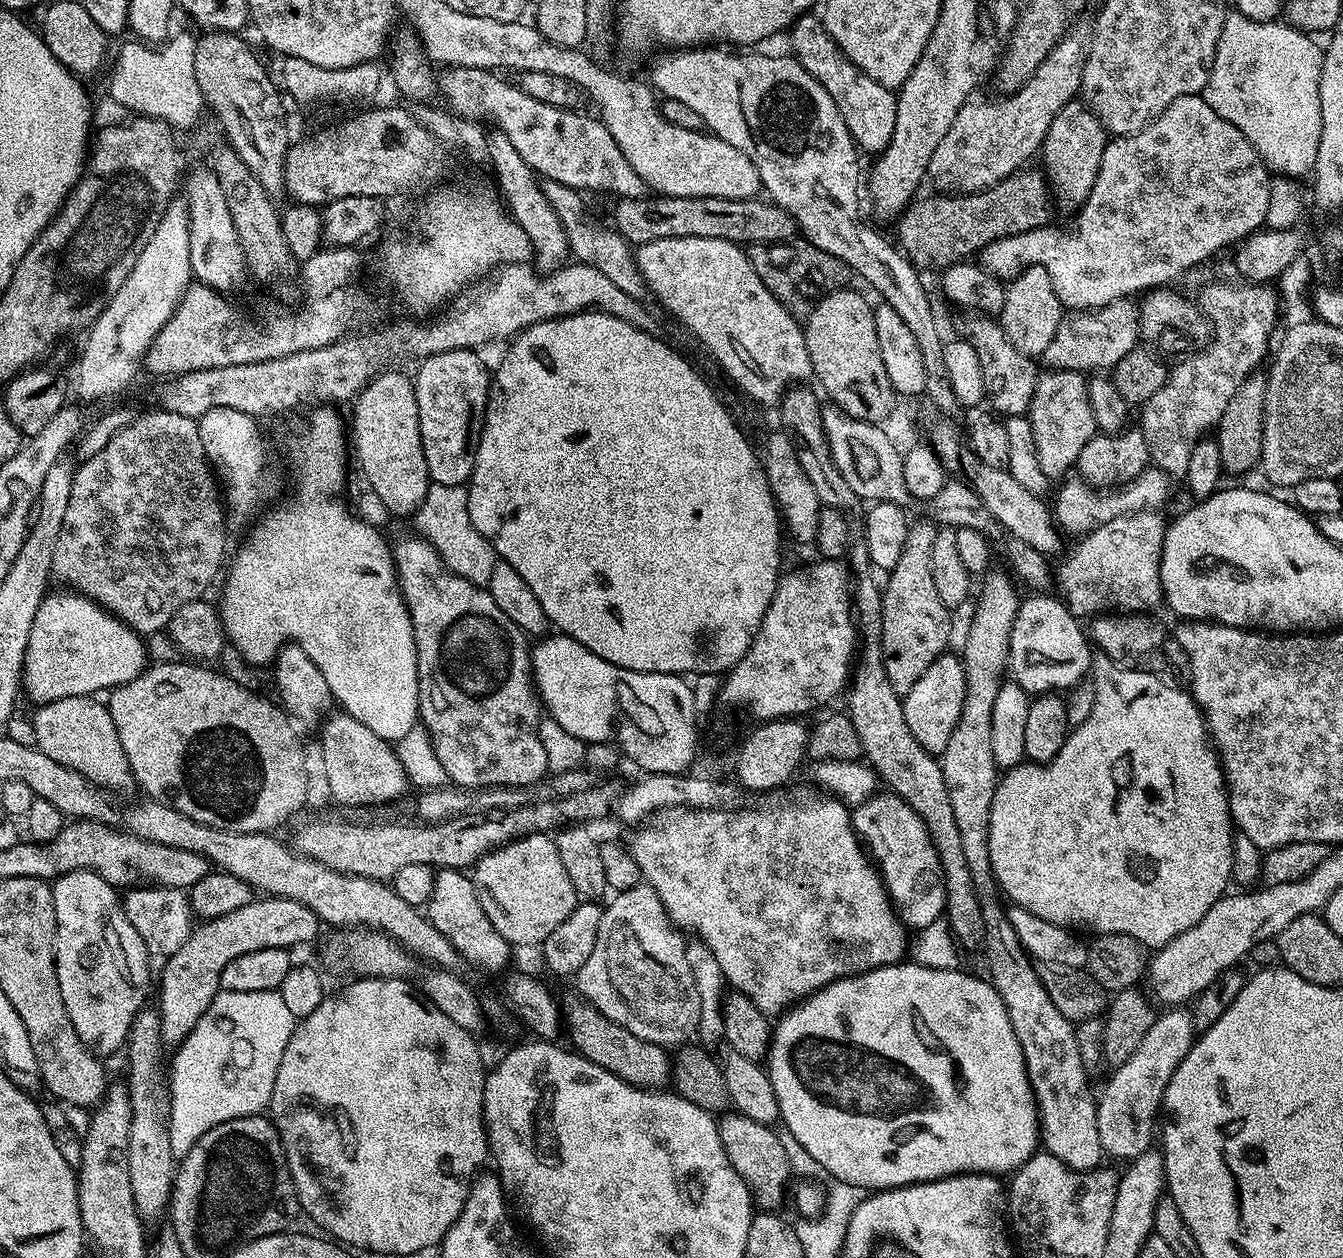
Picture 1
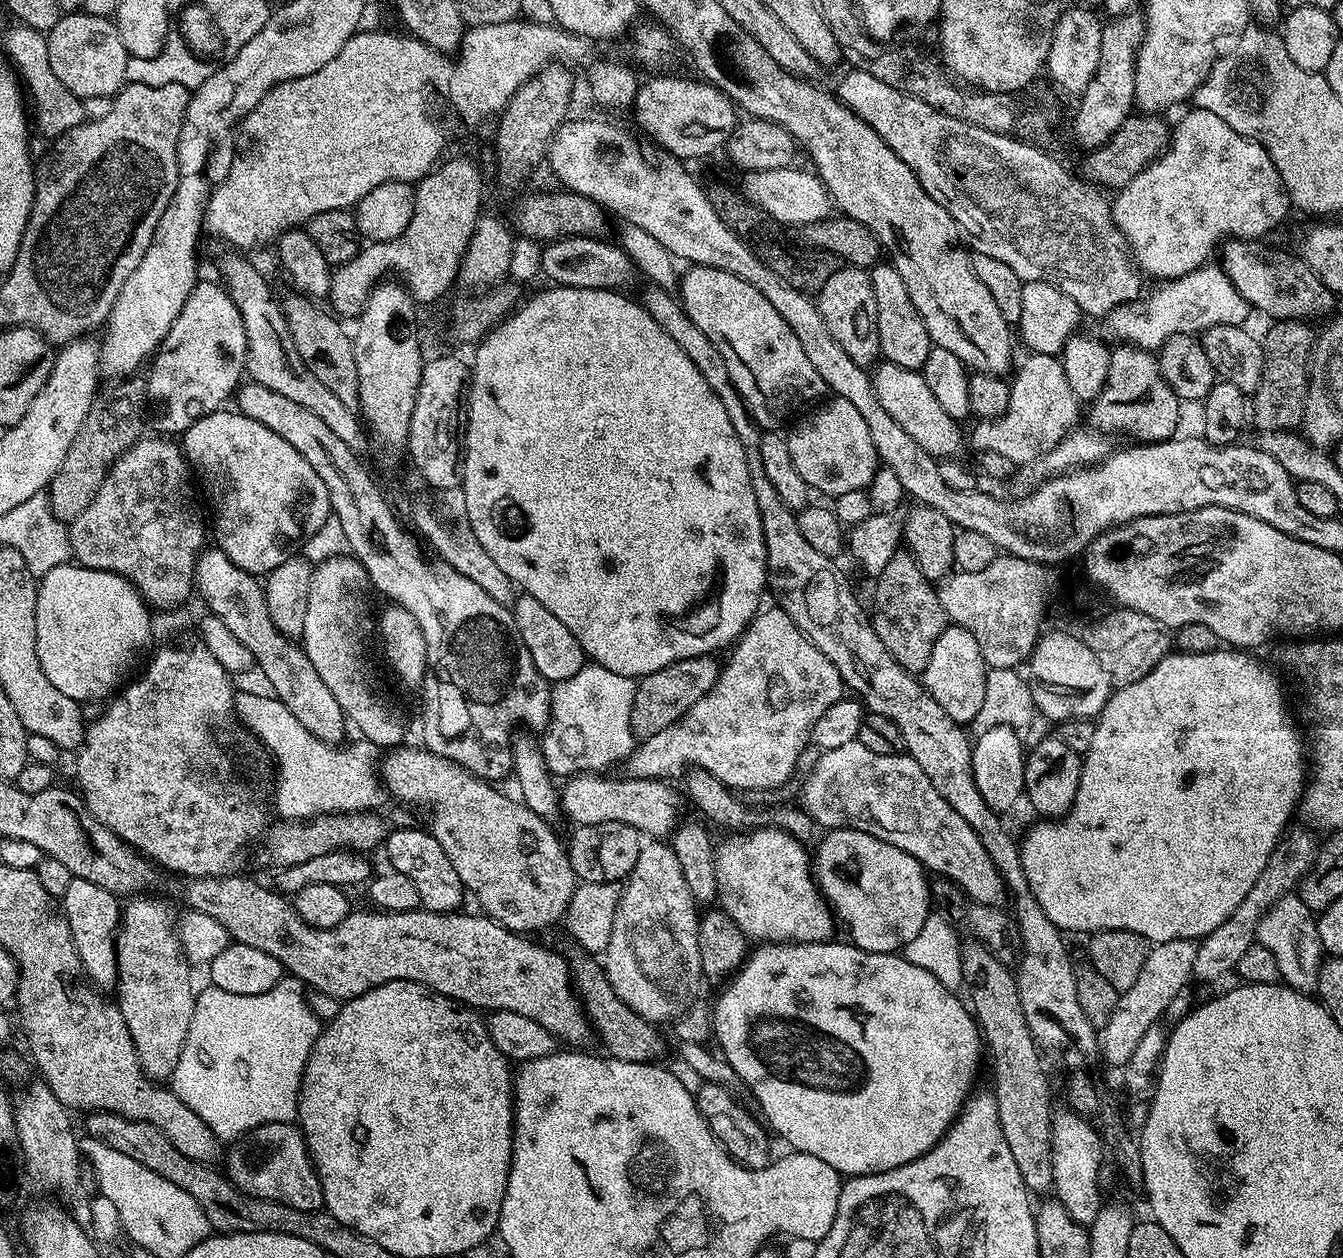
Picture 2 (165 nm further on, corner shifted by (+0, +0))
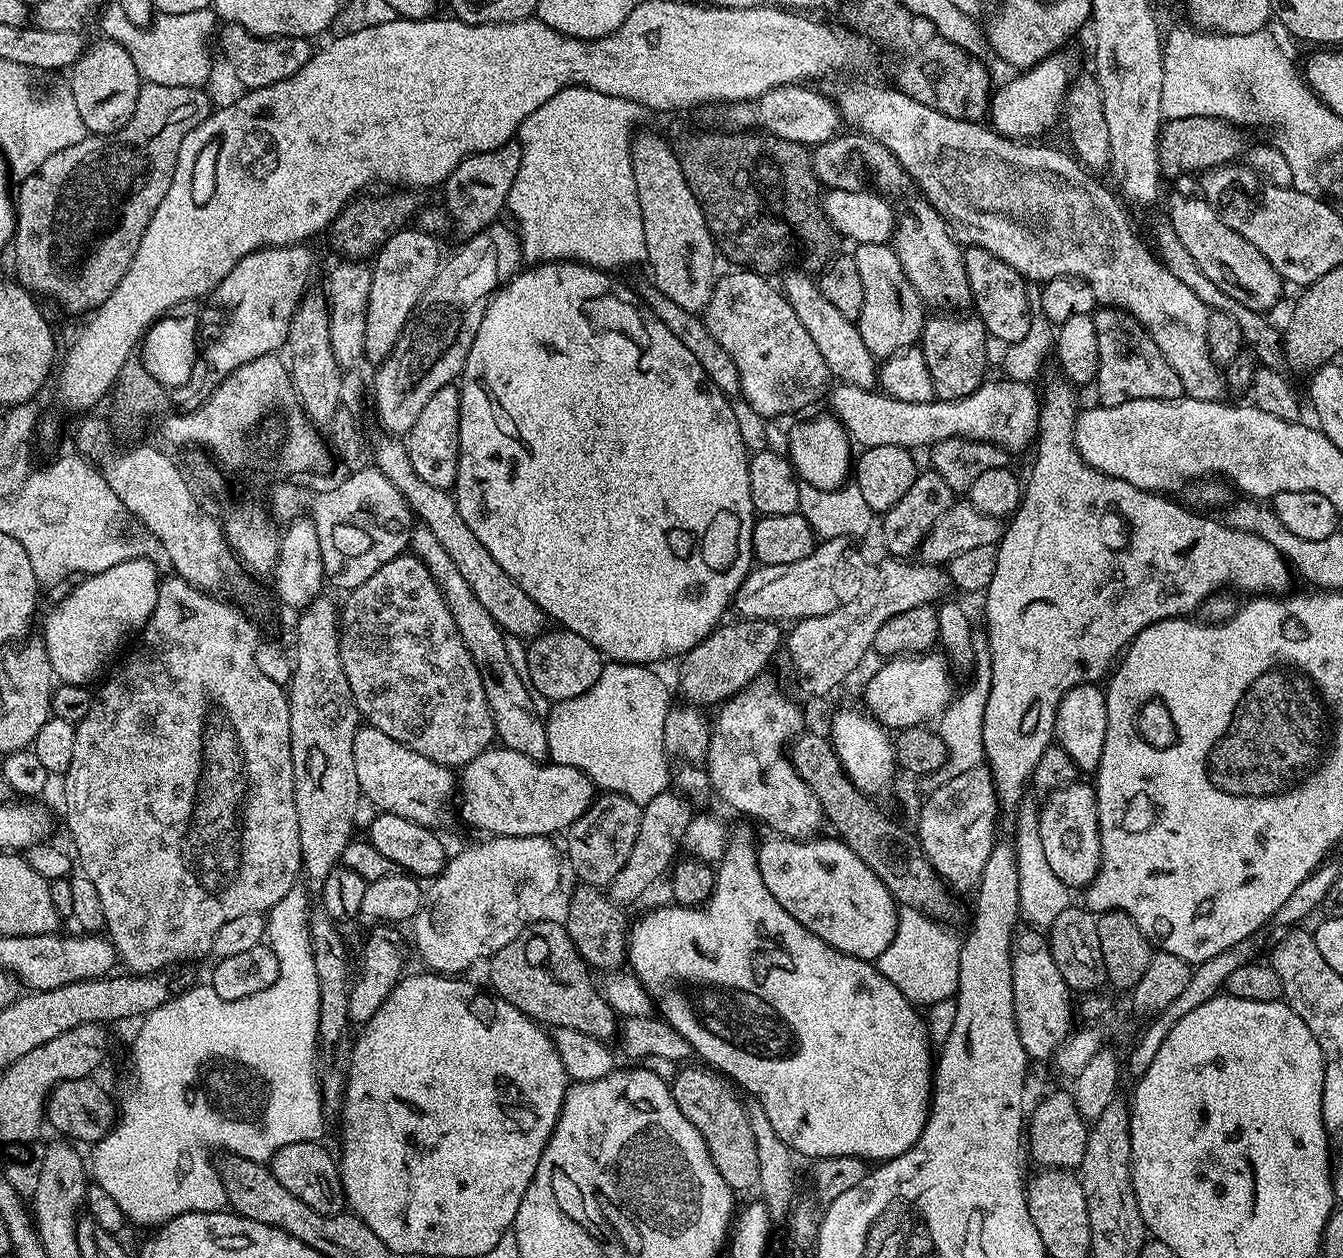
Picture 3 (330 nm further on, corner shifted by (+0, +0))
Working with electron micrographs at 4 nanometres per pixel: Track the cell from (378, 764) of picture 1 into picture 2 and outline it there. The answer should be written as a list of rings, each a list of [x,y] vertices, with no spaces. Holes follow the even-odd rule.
[[[208,546],[196,559],[194,588],[204,599],[207,611],[222,618],[224,625],[238,637],[238,642],[250,650],[255,667],[262,669],[271,679],[276,698],[306,726],[310,734],[326,744],[339,745],[345,739],[346,717],[342,706],[338,706],[338,698],[330,694],[326,682],[322,682],[318,670],[314,670],[314,662],[310,662],[307,651],[301,645],[299,648],[295,639],[283,636],[278,626],[270,622],[261,581],[253,573],[234,566],[220,548]]]

